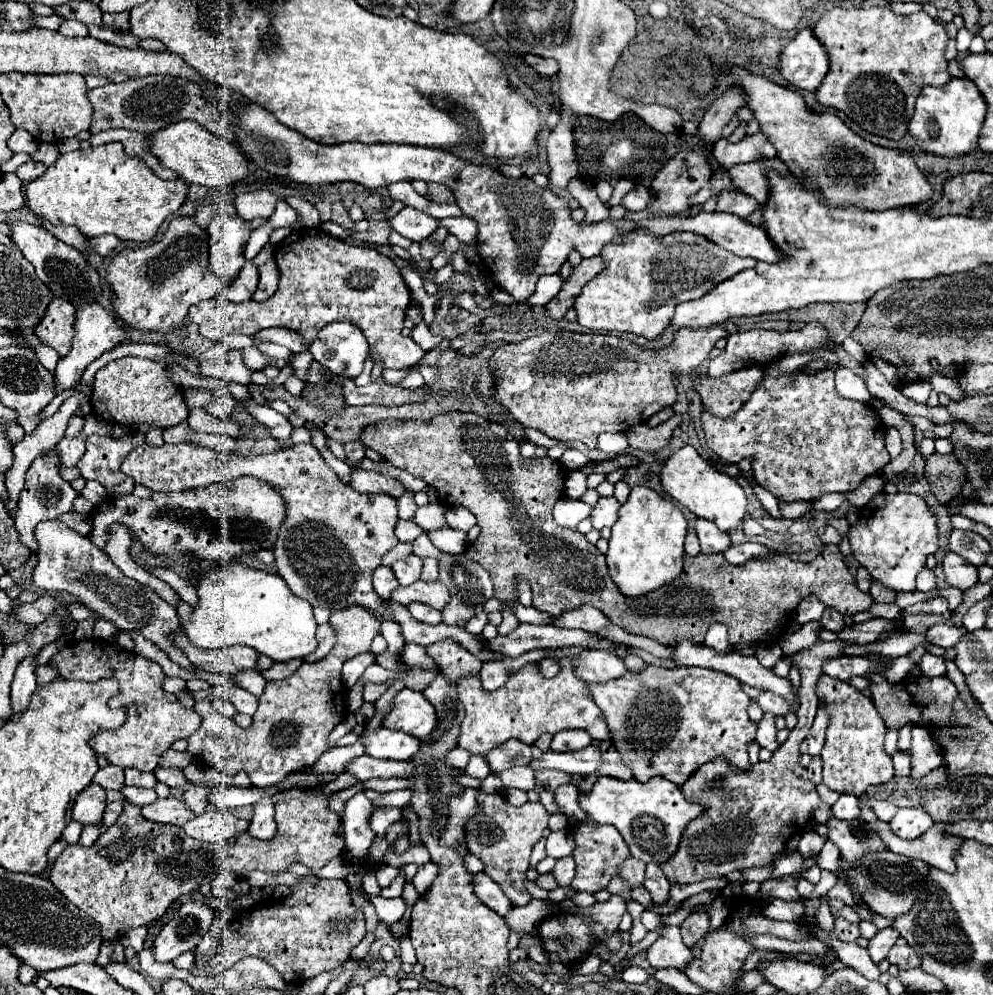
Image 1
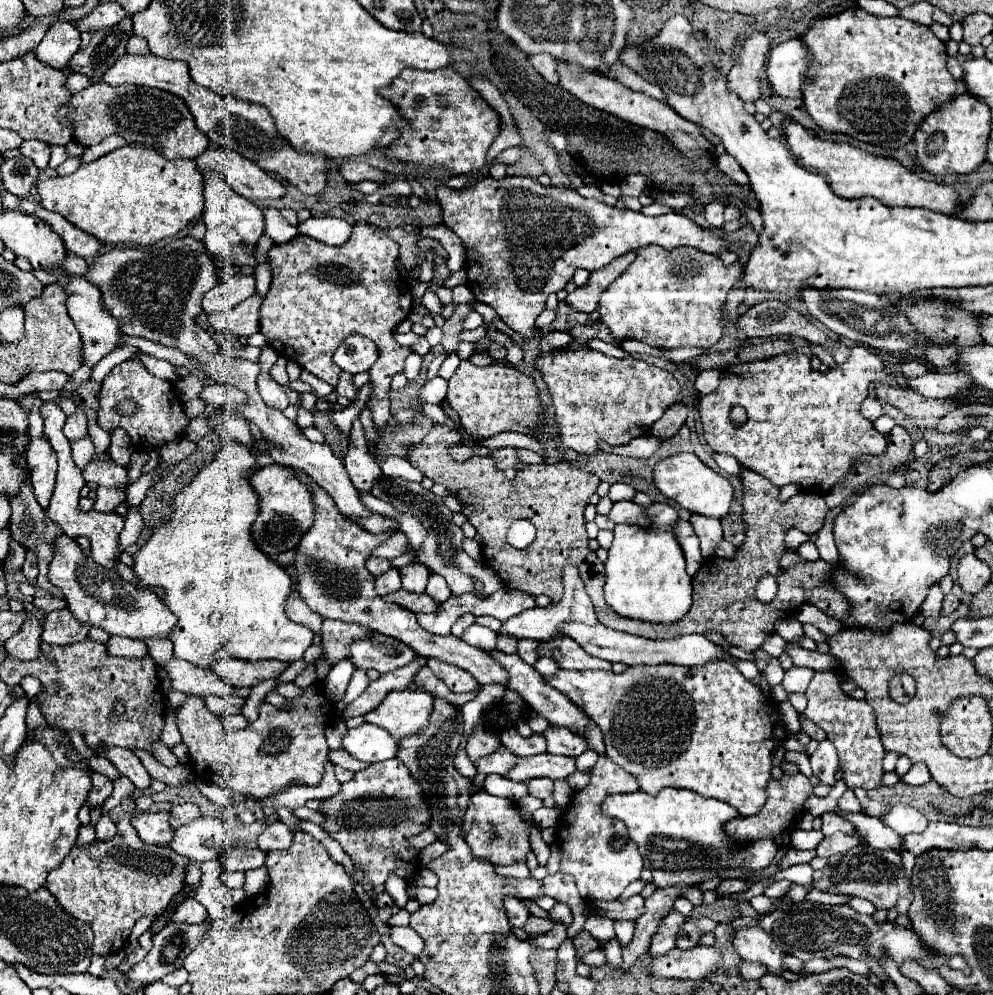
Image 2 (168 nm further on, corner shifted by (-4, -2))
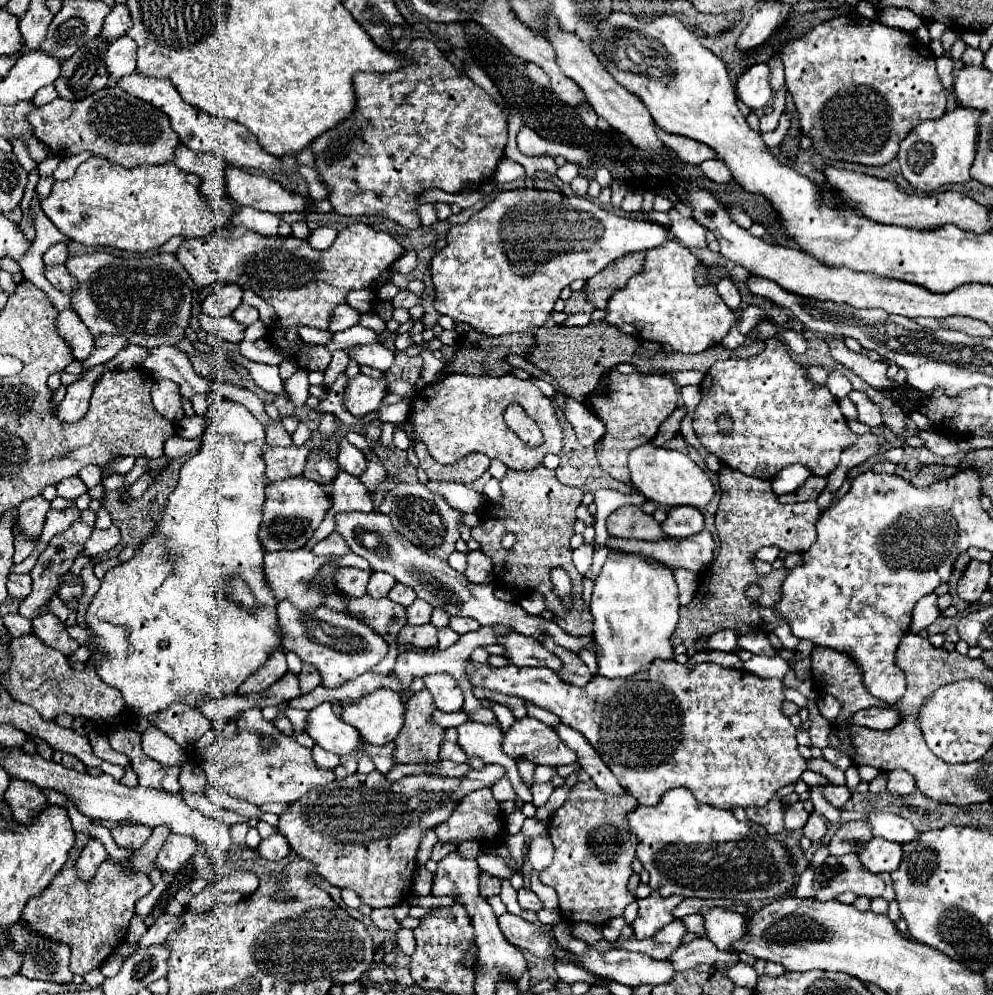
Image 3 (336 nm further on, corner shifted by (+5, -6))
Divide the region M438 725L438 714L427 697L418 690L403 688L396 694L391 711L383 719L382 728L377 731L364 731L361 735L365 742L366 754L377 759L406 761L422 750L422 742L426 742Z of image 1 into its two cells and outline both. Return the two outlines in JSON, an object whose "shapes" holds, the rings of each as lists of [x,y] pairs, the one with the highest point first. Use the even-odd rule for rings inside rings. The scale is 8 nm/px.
{"shapes":[[[[403,688],[396,694],[391,711],[383,719],[382,727],[397,729],[426,742],[438,725],[438,714],[427,697],[418,690]]],[[[379,728],[377,731],[364,731],[361,735],[365,742],[366,754],[377,759],[406,761],[422,750],[422,741],[414,735],[397,729]]]]}

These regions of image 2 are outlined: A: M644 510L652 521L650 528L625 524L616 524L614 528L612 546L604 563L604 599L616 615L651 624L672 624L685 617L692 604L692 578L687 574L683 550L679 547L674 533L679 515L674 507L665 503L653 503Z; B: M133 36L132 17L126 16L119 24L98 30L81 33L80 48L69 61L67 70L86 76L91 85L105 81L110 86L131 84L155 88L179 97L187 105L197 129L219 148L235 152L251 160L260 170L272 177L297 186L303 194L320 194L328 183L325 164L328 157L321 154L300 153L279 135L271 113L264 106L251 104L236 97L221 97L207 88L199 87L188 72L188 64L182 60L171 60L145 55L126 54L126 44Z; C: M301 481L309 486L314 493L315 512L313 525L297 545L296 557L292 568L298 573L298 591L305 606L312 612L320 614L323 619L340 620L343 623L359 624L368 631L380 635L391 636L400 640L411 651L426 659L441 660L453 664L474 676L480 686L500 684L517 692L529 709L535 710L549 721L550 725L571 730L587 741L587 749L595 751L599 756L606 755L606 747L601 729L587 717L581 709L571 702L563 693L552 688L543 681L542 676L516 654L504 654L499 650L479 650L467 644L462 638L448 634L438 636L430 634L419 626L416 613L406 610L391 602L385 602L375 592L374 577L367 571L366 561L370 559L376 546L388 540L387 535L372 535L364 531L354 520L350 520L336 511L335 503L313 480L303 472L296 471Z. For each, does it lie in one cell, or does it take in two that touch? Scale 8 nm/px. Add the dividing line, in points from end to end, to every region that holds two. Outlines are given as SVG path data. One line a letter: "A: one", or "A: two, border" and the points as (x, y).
A: one
B: two, border (125, 55), (119, 57), (103, 73), (102, 80)
C: two, border (490, 651), (508, 672), (507, 687)

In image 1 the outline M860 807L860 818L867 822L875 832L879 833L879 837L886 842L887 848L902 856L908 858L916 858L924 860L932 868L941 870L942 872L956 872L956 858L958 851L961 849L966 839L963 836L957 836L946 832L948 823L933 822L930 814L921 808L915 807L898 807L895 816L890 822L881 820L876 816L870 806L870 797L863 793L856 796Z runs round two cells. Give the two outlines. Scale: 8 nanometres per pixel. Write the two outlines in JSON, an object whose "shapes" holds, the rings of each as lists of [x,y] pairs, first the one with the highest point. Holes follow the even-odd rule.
{"shapes":[[[[863,793],[862,795],[856,797],[860,807],[860,818],[863,818],[863,821],[867,822],[867,824],[869,824],[869,826],[871,826],[875,832],[879,833],[879,837],[883,839],[883,842],[886,842],[887,848],[891,852],[902,856],[908,856],[908,858],[924,860],[927,862],[927,864],[929,864],[929,866],[941,870],[942,872],[956,872],[955,856],[957,856],[958,851],[961,849],[963,843],[966,842],[966,839],[963,839],[963,836],[947,833],[946,827],[948,826],[948,823],[933,823],[931,829],[927,830],[927,833],[921,835],[919,838],[915,838],[913,840],[902,840],[899,838],[899,836],[895,835],[895,833],[891,831],[889,822],[883,821],[876,816],[875,812],[870,806],[870,797],[868,794]]],[[[898,807],[895,816],[889,822],[891,831],[902,840],[919,838],[931,829],[933,823],[929,813],[915,807]]]]}

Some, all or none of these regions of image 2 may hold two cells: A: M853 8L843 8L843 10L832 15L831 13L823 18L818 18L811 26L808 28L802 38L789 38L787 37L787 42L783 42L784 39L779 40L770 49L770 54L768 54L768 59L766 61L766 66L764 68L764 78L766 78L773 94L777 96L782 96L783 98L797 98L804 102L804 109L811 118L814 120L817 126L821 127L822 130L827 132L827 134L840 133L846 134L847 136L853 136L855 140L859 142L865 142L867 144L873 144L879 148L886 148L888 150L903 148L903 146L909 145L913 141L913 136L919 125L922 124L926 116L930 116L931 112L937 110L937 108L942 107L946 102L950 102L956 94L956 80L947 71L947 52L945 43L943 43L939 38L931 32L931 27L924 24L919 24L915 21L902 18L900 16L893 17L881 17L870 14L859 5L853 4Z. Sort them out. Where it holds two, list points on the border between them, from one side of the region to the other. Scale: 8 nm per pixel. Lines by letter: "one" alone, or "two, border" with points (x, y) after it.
A: two, border (801, 38), (801, 43), (807, 50), (807, 68), (800, 82), (802, 97)

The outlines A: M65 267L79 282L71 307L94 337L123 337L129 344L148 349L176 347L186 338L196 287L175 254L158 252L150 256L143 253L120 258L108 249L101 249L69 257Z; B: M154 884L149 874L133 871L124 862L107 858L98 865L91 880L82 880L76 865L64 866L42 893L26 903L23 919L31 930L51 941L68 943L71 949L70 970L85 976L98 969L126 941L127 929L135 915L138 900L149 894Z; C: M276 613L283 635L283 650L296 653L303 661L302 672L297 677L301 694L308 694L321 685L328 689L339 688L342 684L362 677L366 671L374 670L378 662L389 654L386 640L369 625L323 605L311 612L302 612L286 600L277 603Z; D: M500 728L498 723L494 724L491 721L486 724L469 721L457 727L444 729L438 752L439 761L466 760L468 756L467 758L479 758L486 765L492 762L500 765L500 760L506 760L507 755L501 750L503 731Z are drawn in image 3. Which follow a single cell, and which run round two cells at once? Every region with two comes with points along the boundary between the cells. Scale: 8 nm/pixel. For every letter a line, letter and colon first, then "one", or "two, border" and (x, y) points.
A: one
B: one
C: two, border (303, 661), (311, 664), (317, 670), (322, 684)
D: two, border (457, 727), (456, 743), (466, 755)

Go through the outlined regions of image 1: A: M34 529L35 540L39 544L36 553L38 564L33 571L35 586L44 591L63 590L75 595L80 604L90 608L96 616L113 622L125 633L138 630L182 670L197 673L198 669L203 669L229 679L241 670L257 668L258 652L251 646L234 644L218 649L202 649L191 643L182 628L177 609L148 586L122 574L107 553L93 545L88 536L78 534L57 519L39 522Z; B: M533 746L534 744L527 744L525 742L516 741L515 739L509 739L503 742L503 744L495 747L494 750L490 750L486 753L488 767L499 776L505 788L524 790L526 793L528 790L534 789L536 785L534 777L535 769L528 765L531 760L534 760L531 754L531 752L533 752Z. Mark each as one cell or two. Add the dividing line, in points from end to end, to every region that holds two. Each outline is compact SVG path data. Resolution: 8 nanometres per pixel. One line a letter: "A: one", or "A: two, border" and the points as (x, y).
A: two, border (181, 627), (176, 628), (167, 637), (198, 668)
B: two, border (527, 765), (514, 765), (496, 773)

